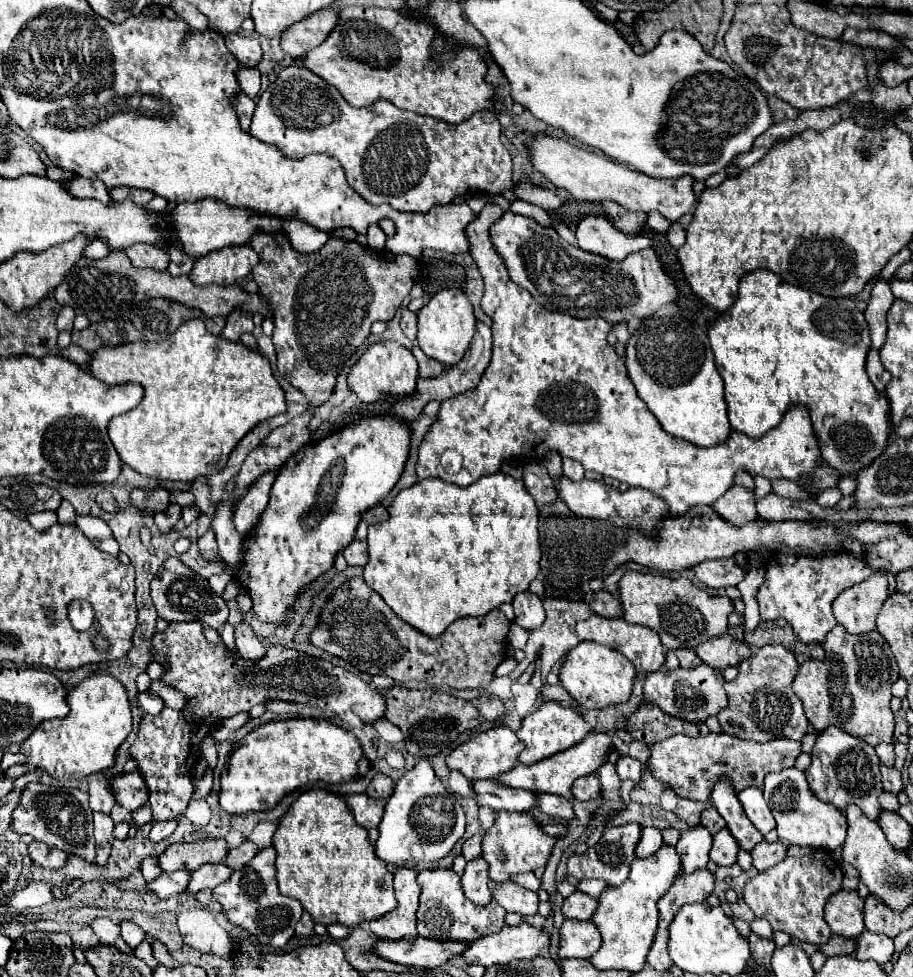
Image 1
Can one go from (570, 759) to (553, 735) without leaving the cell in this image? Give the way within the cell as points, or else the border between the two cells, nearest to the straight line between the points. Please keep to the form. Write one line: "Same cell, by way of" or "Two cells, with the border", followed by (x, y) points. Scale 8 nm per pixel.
Two cells, with the border (518, 763), (535, 765), (544, 759), (554, 757), (555, 754), (563, 753), (563, 750), (579, 745), (579, 742), (582, 742), (594, 731)

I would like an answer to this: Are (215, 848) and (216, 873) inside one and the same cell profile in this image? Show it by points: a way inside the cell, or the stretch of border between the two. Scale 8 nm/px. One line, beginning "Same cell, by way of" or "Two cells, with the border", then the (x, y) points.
Two cells, with the border (191, 872), (194, 872), (195, 870), (198, 870), (201, 866), (210, 863), (218, 864), (224, 862)

